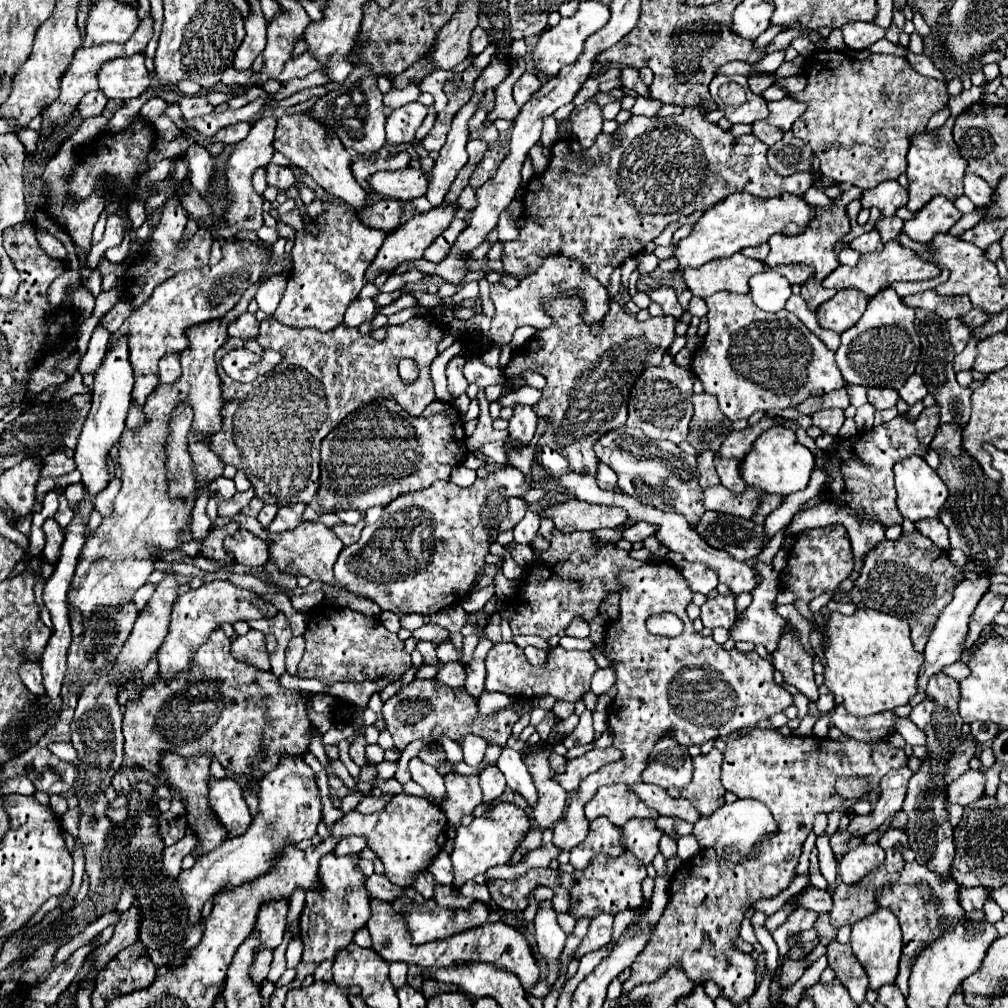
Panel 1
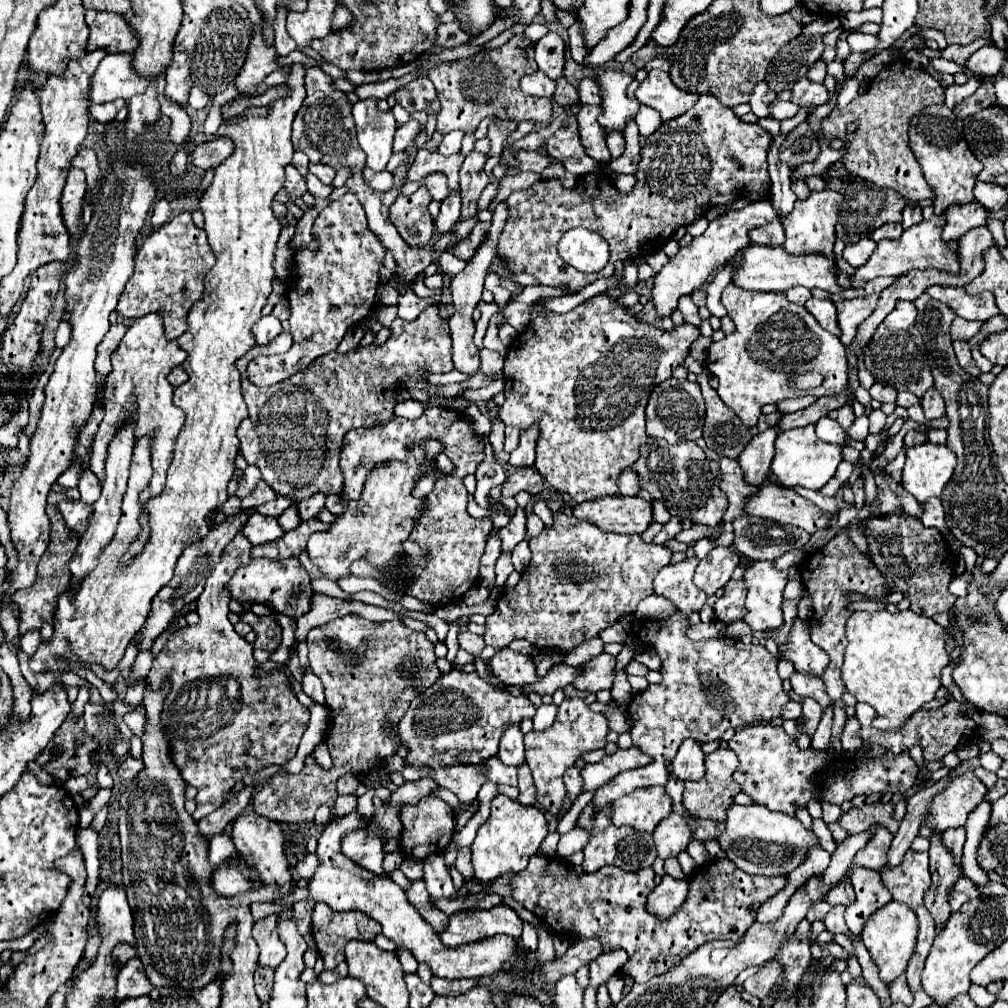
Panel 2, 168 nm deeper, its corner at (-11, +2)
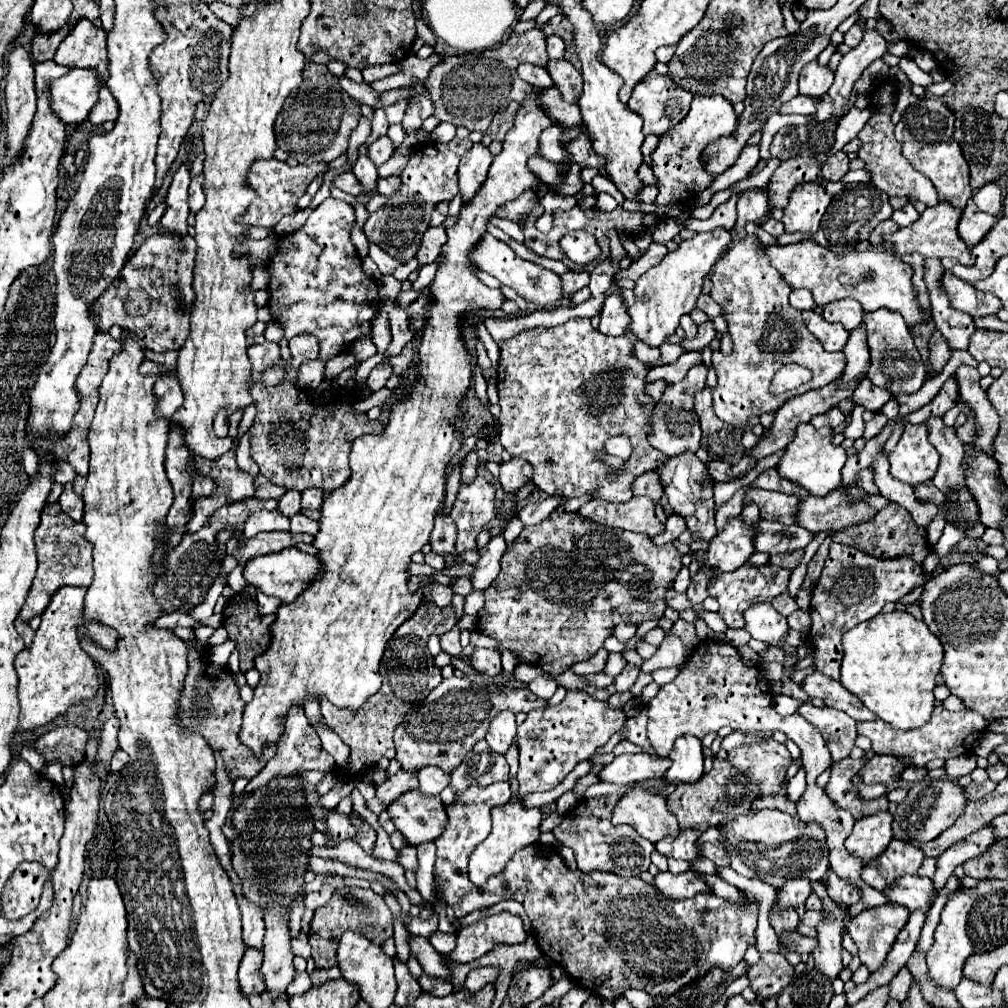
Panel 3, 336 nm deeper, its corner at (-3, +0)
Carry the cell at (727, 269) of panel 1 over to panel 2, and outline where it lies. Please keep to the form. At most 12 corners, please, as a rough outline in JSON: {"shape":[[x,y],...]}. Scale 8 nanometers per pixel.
{"shape":[[747,246],[733,284],[757,292],[821,288],[841,298],[880,294],[895,282],[837,284],[835,258]]}

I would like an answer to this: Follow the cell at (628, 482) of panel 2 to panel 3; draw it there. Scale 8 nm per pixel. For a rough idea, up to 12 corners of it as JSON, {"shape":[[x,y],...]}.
{"shape":[[645,472],[631,486],[635,496],[661,500],[661,484],[655,472]]}

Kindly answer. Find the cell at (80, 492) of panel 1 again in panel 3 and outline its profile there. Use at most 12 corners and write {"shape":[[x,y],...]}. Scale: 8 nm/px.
{"shape":[[59,462],[53,480],[75,482],[77,472],[67,462]]}

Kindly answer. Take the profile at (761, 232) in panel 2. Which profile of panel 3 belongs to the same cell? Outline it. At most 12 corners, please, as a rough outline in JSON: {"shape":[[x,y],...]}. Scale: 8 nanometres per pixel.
{"shape":[[747,190],[737,202],[735,232],[767,218],[769,198]]}

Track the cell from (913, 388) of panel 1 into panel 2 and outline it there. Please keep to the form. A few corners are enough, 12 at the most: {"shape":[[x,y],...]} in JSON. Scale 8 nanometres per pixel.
{"shape":[[935,388],[923,394],[927,420],[945,416],[945,402]]}

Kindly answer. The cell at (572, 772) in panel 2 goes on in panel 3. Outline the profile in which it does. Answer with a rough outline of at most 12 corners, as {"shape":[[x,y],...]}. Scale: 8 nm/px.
{"shape":[[565,792],[555,804],[557,812],[565,814],[579,802],[579,796]]}

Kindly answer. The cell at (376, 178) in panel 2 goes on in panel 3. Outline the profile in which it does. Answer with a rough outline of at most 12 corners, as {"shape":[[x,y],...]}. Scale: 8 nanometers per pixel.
{"shape":[[353,172],[339,174],[333,186],[351,196],[359,196],[363,186]]}

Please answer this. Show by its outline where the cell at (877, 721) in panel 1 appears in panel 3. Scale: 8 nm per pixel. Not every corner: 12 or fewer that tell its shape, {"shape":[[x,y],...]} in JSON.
{"shape":[[933,710],[915,730],[857,722],[877,754],[933,758],[971,752],[989,722],[973,710]]}

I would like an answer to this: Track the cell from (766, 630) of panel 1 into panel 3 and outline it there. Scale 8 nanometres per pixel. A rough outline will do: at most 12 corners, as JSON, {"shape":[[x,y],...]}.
{"shape":[[817,668],[801,688],[809,698],[847,712],[853,720],[875,720],[857,696]]}

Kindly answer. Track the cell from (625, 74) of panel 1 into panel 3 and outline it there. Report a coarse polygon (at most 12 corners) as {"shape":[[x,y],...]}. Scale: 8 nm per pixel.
{"shape":[[649,74],[627,106],[643,134],[661,136],[687,116],[693,94]]}

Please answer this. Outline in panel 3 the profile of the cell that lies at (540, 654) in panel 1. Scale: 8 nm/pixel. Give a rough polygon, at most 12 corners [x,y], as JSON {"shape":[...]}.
{"shape":[[587,674],[585,682],[595,688],[605,688],[613,684],[611,676],[605,674]]}

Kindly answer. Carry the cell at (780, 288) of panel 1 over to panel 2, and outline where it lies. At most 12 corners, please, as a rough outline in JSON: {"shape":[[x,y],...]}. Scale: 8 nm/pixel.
{"shape":[[795,286],[783,292],[787,300],[801,304],[811,298],[811,290]]}

